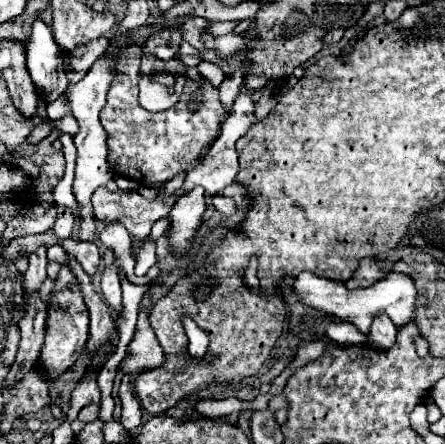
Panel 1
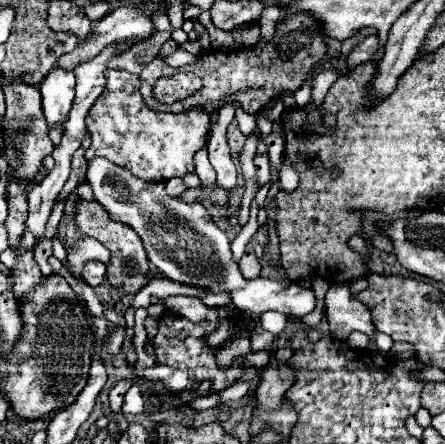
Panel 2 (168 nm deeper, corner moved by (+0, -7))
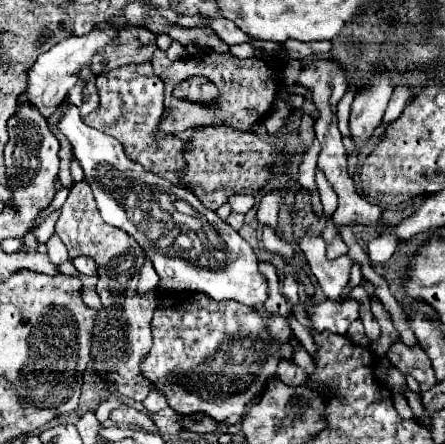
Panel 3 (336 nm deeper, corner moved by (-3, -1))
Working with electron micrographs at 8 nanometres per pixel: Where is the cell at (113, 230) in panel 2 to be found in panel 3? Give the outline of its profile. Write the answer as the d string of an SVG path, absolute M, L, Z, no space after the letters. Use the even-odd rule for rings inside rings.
M86 181L74 183L70 195L62 207L62 215L56 223L56 233L64 241L70 259L78 255L92 257L98 265L96 293L102 301L102 311L96 313L92 329L92 373L104 383L114 383L116 391L134 401L144 401L150 393L150 381L140 373L140 361L152 347L150 319L160 305L156 291L148 295L138 293L138 275L144 263L142 247L122 229L116 229L102 221L92 189Z

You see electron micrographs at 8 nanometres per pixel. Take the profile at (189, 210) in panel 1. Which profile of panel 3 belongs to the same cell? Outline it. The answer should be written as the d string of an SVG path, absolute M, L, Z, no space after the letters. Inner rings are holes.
M64 101L58 107L58 111L64 113L62 121L58 123L58 129L72 143L74 157L80 161L84 175L86 175L86 183L94 191L102 219L108 225L126 231L128 235L132 235L140 243L144 253L154 263L154 269L160 277L158 287L162 291L170 291L170 289L172 291L200 291L200 293L206 293L208 297L212 297L216 301L232 299L232 301L244 303L248 307L264 305L268 283L266 283L266 277L258 269L258 261L256 261L258 255L226 221L222 221L216 215L216 211L202 207L202 203L198 201L198 197L190 189L174 185L168 179L162 179L154 173L144 171L142 165L132 163L124 155L118 139L114 139L114 137L110 137L110 135L106 135L98 129L92 129L82 121L78 107Z

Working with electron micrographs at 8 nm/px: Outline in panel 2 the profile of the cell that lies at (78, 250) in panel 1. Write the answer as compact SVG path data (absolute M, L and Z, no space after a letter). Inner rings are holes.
M89 261L85 265L85 283L91 287L97 287L103 283L105 273L107 273L107 267L101 261Z

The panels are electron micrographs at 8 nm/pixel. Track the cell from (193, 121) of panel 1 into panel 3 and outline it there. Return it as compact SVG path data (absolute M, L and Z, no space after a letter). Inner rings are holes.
M150 63L140 65L124 65L106 73L100 73L96 79L96 89L100 97L100 107L96 113L90 113L84 123L96 127L112 137L116 137L124 153L130 161L140 163L150 173L164 173L184 169L184 141L176 139L176 135L162 135L158 133L160 117L162 117L162 99L164 99L164 83L158 79L148 79L152 71ZM160 135L160 139L154 139Z

